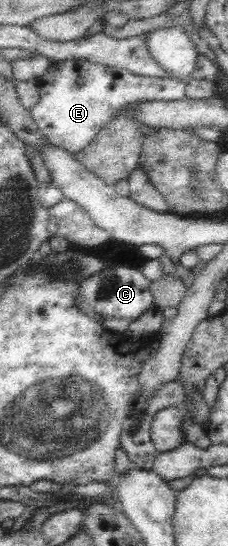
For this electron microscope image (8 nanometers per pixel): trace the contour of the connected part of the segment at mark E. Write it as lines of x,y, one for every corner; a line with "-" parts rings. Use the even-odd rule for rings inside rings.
83,59
53,61
39,81
39,100
30,108
32,119
45,139
73,154
85,151
113,113
135,101
173,101
186,97
186,85
173,78
139,76
123,67

